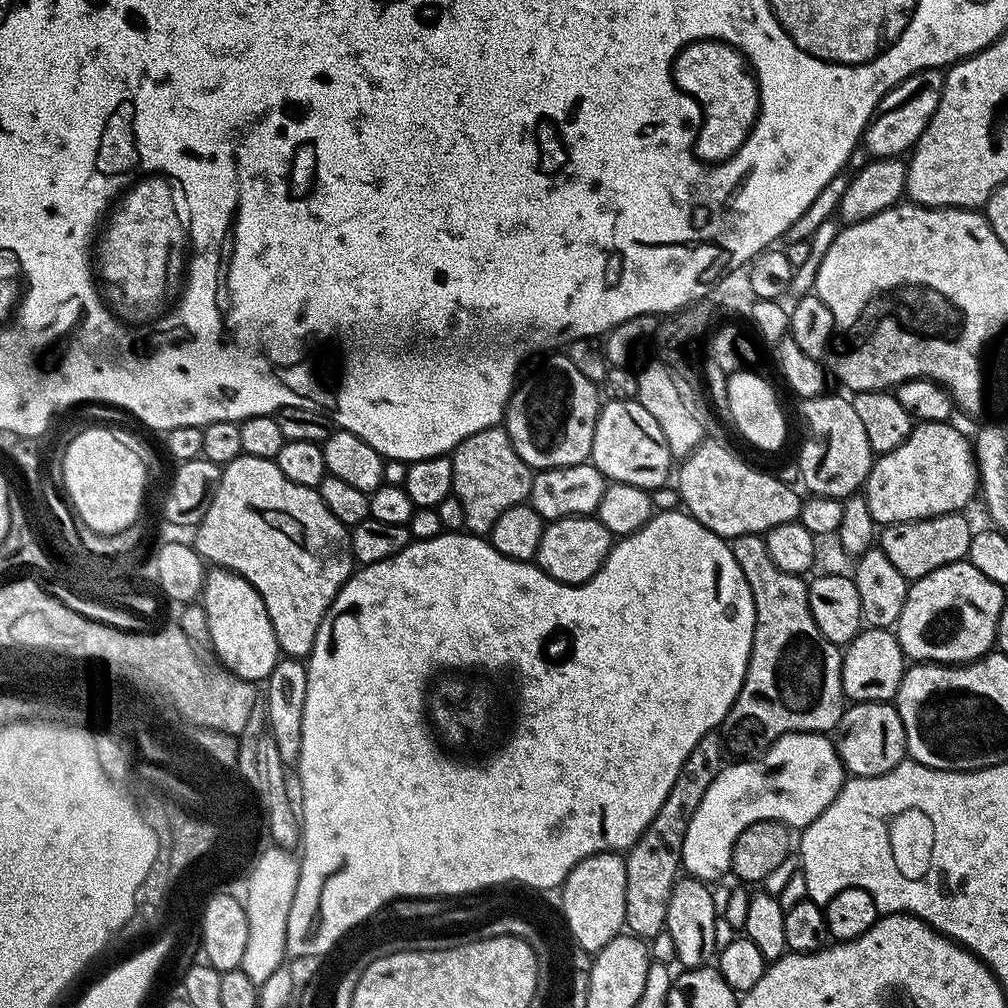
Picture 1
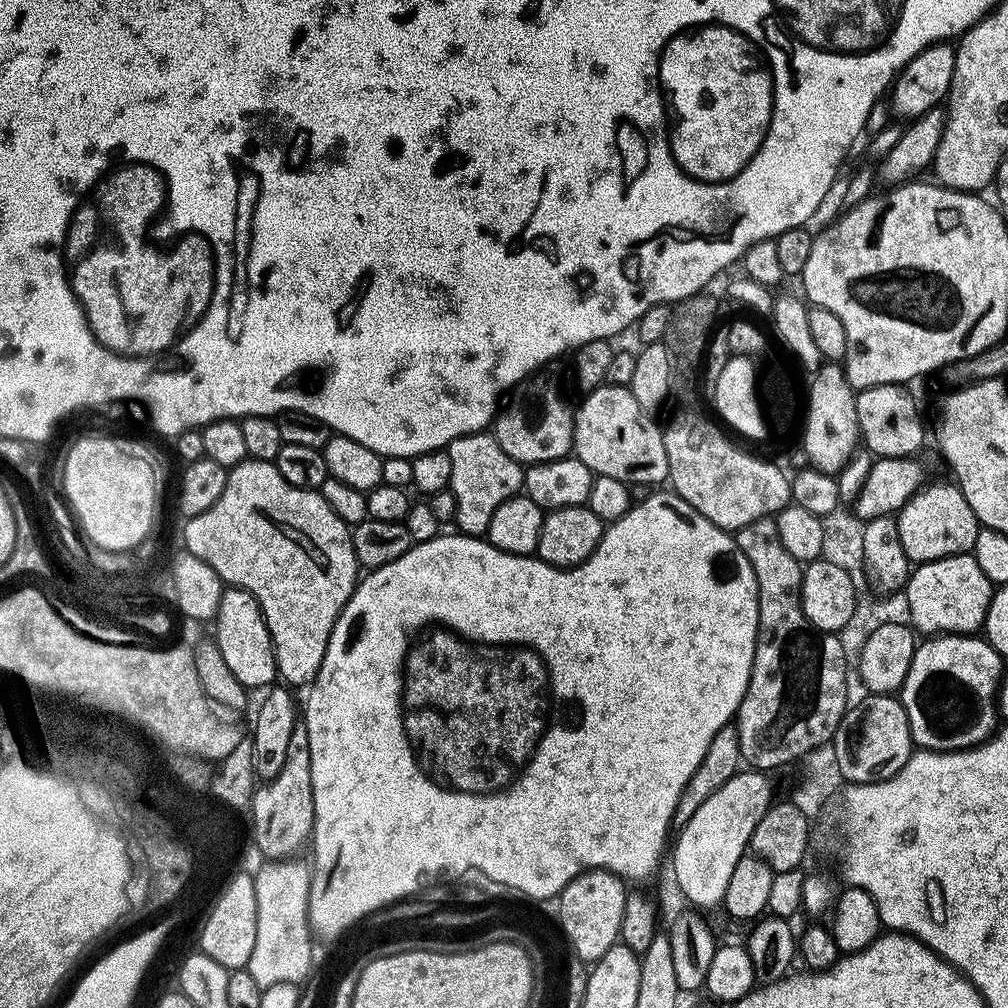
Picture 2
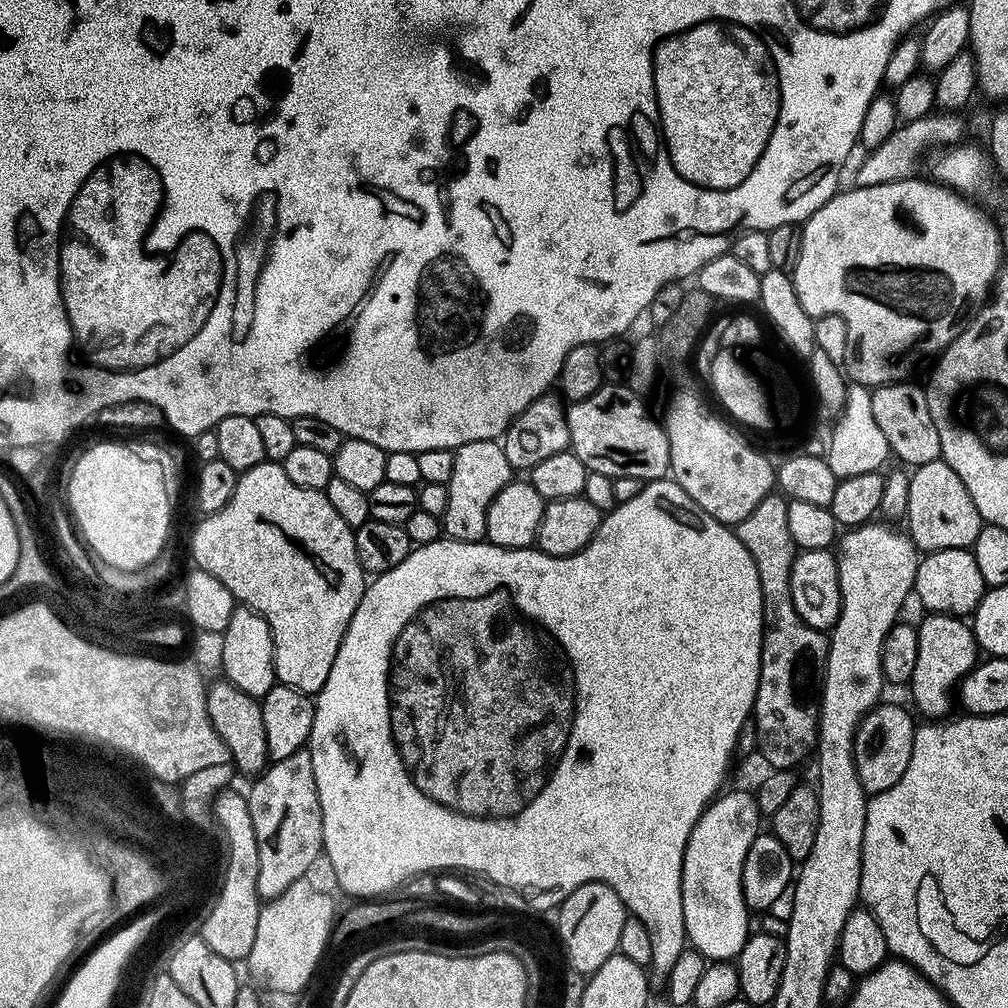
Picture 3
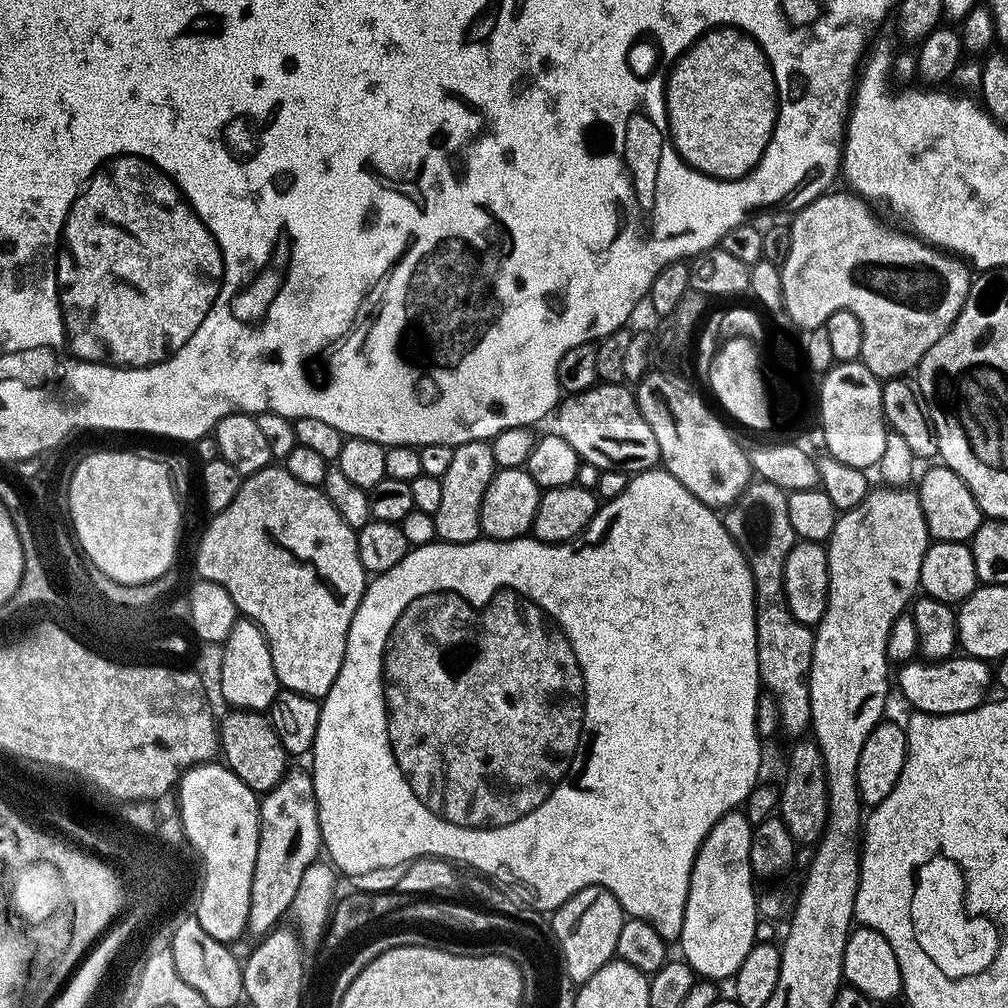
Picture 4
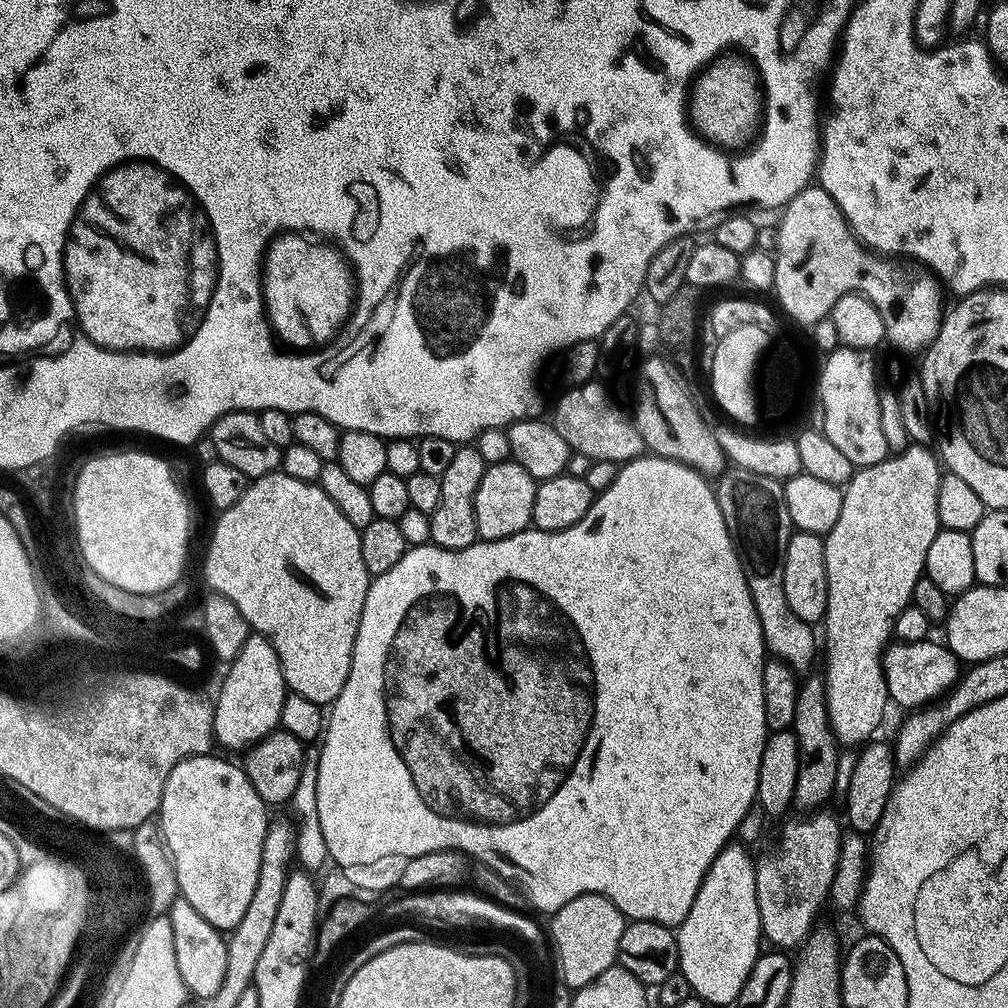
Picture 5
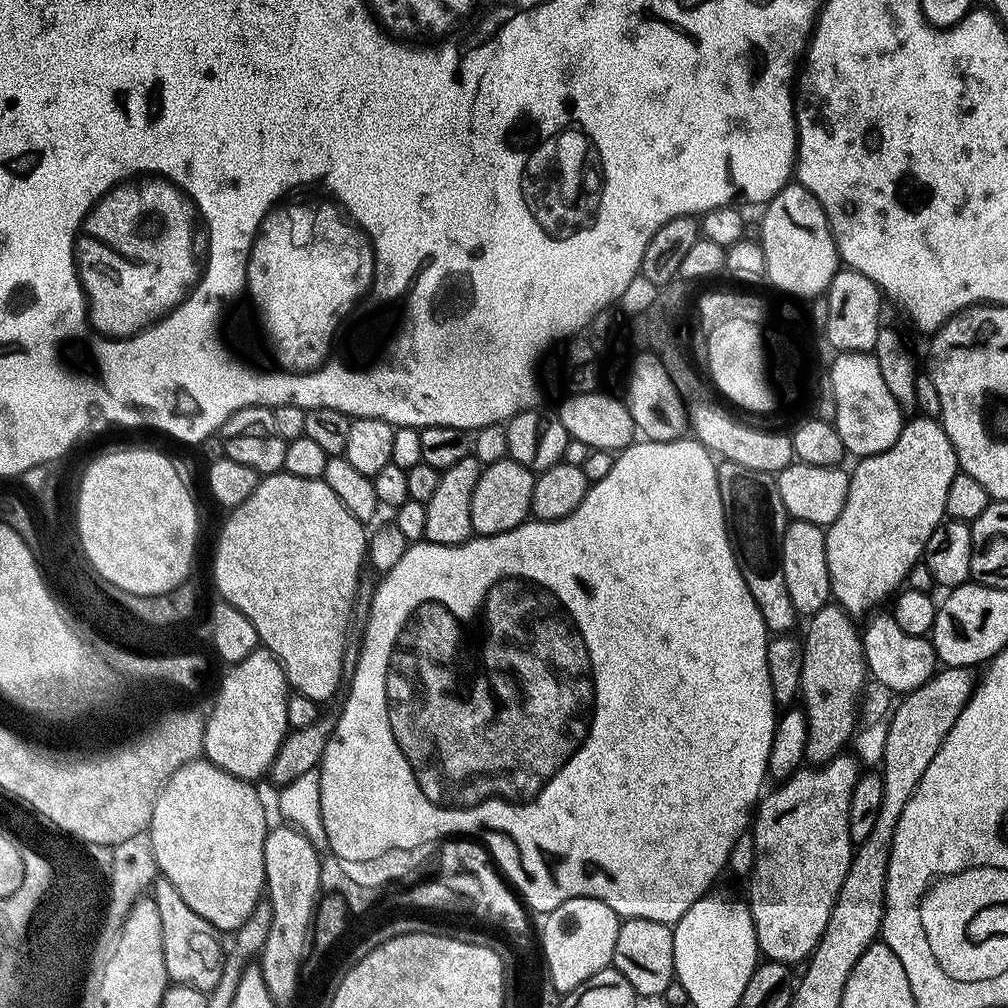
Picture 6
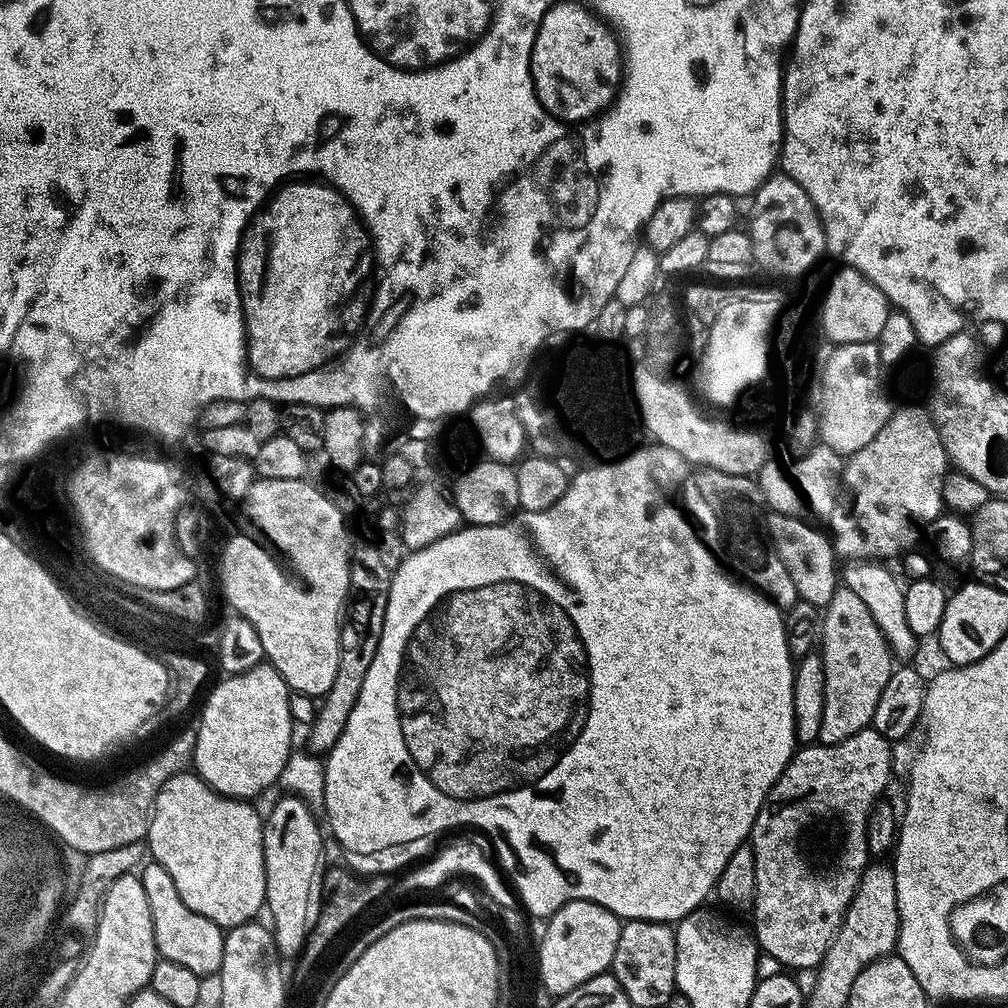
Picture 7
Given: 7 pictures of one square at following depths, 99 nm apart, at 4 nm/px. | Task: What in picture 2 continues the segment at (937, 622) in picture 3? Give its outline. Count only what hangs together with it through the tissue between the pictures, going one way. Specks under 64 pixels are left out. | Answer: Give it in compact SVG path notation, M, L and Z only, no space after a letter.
M941 634L928 636L917 643L910 670L904 679L904 687L898 696L904 702L906 718L910 718L910 734L917 749L930 752L960 752L984 743L997 731L998 693L1000 678L1005 675L1005 661L987 639L976 634L954 636Z

